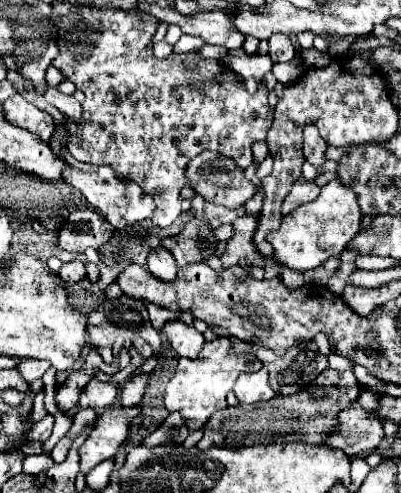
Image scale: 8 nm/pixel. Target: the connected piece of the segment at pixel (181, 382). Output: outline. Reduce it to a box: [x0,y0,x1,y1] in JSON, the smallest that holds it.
[163,339,261,431]

